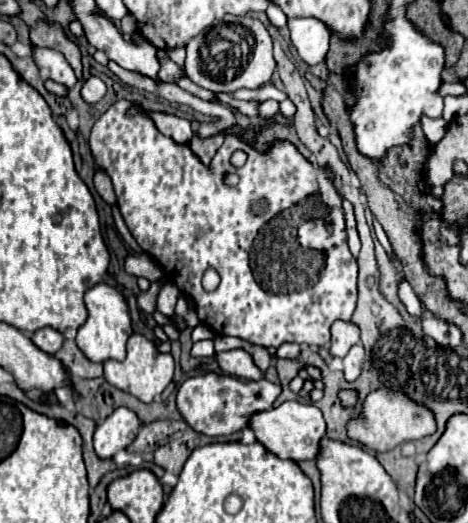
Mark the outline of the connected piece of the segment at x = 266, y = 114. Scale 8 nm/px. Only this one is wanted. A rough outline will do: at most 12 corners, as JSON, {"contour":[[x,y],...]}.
{"contour":[[261,101],[257,111],[269,121],[279,113],[279,101]]}

